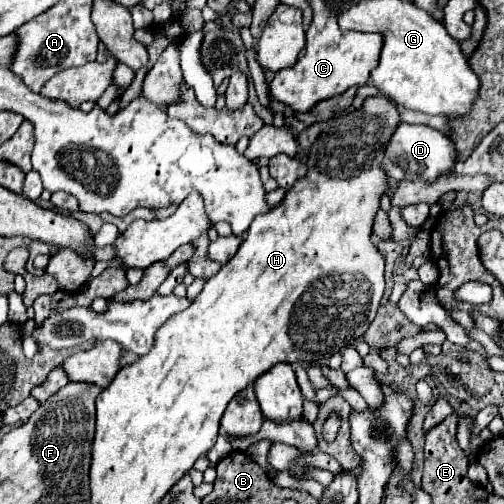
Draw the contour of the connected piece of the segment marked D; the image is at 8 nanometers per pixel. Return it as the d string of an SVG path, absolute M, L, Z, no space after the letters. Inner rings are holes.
M398 124L394 134L390 136L386 150L384 150L384 160L382 160L382 170L390 180L424 180L430 182L438 178L440 174L446 174L448 170L454 168L456 156L454 156L454 146L448 136L442 132L422 126L422 124Z

